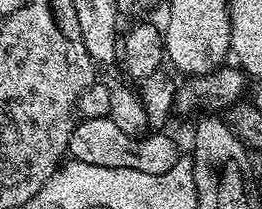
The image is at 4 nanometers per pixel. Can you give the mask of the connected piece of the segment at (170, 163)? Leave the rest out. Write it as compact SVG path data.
M107 117L86 118L75 124L70 136L69 156L80 163L92 163L92 167L108 167L109 169L131 169L132 171L144 171L144 175L164 175L164 171L172 171L176 167L180 156L178 145L166 134L166 131L150 131L141 137L129 137L112 123L112 119Z

